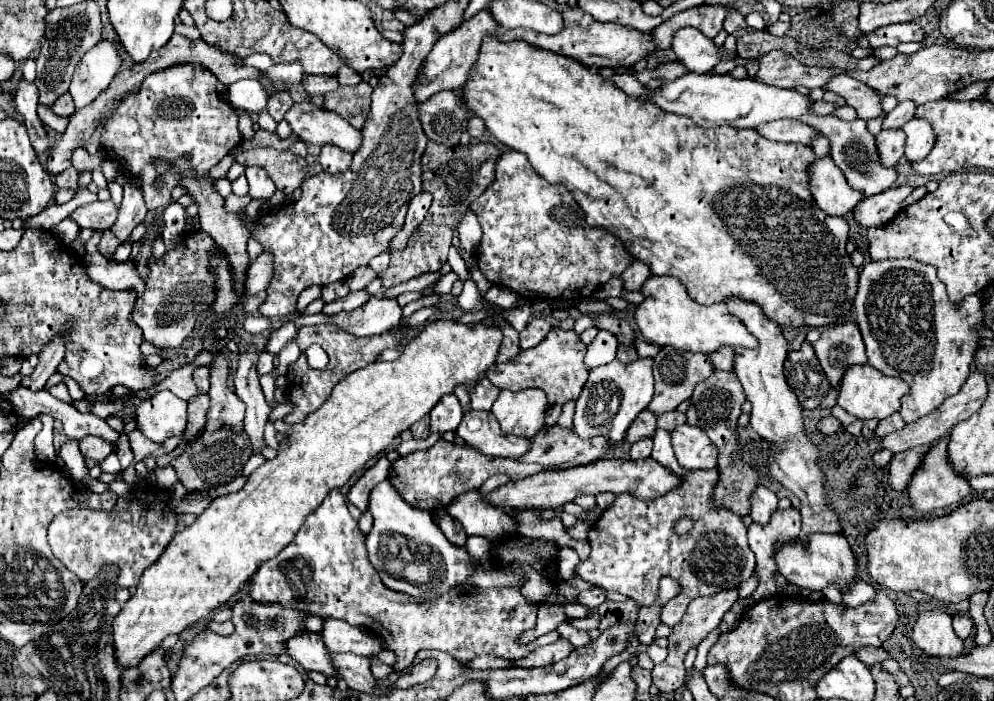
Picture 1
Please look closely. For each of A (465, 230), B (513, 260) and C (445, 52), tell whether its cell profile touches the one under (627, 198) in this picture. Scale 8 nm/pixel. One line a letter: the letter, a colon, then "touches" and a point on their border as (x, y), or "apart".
A: apart
B: touches (573, 199)
C: touches (477, 56)

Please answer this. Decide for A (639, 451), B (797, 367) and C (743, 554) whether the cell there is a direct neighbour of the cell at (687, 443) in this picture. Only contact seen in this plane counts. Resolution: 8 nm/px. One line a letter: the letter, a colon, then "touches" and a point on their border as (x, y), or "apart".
A: apart
B: apart
C: touches (681, 465)

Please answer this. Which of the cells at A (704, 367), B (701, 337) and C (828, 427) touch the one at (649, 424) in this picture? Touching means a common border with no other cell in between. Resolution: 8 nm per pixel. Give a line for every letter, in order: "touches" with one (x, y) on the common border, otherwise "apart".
A: touches (652, 412)
B: apart
C: apart

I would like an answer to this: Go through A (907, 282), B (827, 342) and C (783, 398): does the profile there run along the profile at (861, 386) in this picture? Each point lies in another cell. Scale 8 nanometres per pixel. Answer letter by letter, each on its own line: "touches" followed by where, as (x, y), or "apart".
A: touches (895, 377)
B: touches (845, 371)
C: apart

